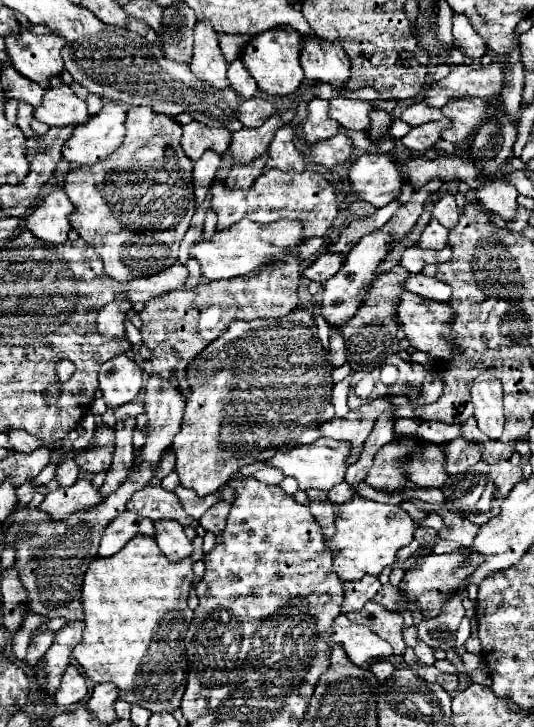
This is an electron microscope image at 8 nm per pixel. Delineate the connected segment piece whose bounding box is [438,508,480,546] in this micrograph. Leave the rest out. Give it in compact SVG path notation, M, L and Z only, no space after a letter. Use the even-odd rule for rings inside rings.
M440 508L440 514L444 518L444 528L438 532L442 538L454 540L454 542L462 542L462 546L470 546L472 540L476 538L480 526L472 524L468 518L456 514L456 512L448 512L446 508Z

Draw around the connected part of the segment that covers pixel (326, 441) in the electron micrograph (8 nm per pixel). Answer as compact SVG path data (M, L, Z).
M318 438L312 444L298 444L286 454L278 452L274 458L268 460L268 464L280 468L284 472L284 476L294 476L302 490L308 490L308 488L330 490L336 484L344 482L344 474L348 468L346 460L350 456L350 450L352 450L352 446L348 446L348 442L338 442L332 438Z

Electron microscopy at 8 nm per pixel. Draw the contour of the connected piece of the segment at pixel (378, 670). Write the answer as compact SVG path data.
M380 660L380 662L374 662L370 670L378 676L378 680L382 680L382 682L384 682L384 680L388 680L388 678L394 674L394 670L396 670L396 668L394 668L388 660Z

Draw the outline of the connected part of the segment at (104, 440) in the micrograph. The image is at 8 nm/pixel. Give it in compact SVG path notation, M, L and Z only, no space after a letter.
M100 424L100 430L96 434L96 446L94 448L102 448L102 446L112 446L114 444L114 430L106 428L104 424Z

